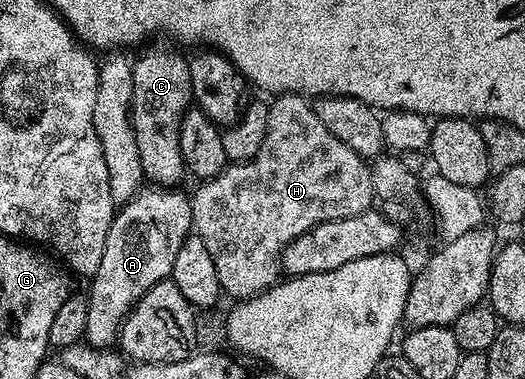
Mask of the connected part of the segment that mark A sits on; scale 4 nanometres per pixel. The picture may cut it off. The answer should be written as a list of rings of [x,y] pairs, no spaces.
[[[144,185],[129,202],[116,210],[115,219],[109,225],[109,237],[105,237],[105,253],[101,253],[101,265],[97,265],[97,273],[90,276],[91,291],[86,292],[85,341],[89,346],[110,348],[118,340],[123,318],[134,309],[136,301],[149,293],[153,285],[171,277],[173,261],[177,261],[177,249],[181,249],[193,231],[188,192],[175,190],[179,189],[171,185]]]

